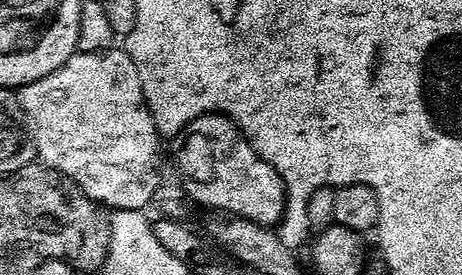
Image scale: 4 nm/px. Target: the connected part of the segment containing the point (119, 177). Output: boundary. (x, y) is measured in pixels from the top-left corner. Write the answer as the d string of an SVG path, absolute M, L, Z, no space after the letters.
M113 49L111 51L101 51L95 55L85 55L77 53L72 56L72 60L62 69L58 69L50 77L46 77L37 83L31 83L23 88L18 95L20 107L24 111L24 118L31 130L32 140L36 143L36 153L39 162L46 167L52 167L58 173L62 173L66 178L72 179L95 203L99 203L105 209L118 211L139 211L143 212L144 207L144 163L152 163L160 155L160 135L158 130L158 120L152 115L144 101L144 90L142 81L138 77L138 69L134 65L132 56L124 49Z

